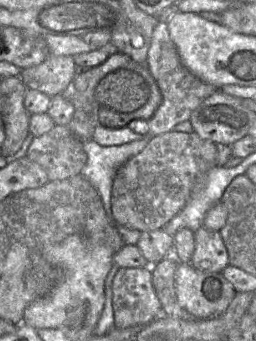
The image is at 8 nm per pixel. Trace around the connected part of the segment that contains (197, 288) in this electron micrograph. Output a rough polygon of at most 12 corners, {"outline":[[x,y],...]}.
{"outline":[[179,262],[179,304],[195,319],[223,314],[236,291],[222,272]]}

